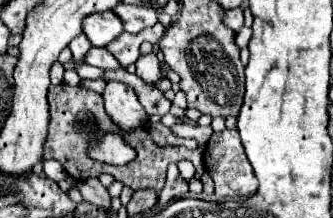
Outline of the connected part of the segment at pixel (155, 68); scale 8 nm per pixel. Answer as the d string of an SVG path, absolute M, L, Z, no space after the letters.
M155 52L141 54L135 64L137 64L137 74L139 74L147 84L153 84L155 80L161 78L161 74L159 74L159 60L157 60Z

